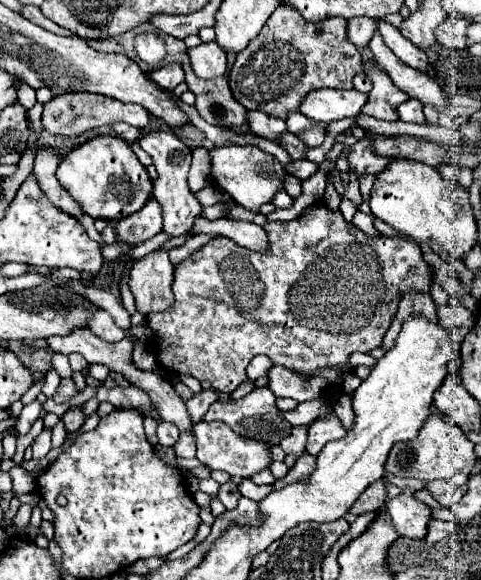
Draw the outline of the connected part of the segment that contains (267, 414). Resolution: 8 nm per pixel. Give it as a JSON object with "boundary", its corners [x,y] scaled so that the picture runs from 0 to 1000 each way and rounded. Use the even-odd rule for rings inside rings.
{"boundary":[[[530,669],[522,679],[514,679],[501,690],[480,690],[476,697],[455,697],[447,693],[435,710],[426,714],[422,724],[428,728],[464,726],[472,728],[476,734],[484,734],[484,741],[497,752],[509,755],[530,755],[538,762],[559,762],[559,766],[580,766],[597,748],[605,748],[605,731],[580,714],[580,703],[572,697],[576,683],[559,672],[559,669]]]}

